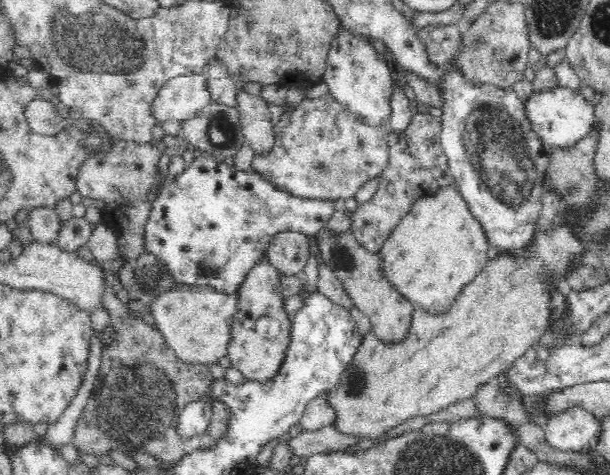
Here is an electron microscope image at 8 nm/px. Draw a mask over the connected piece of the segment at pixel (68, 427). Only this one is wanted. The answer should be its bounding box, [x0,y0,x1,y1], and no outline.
[43,332,102,448]

